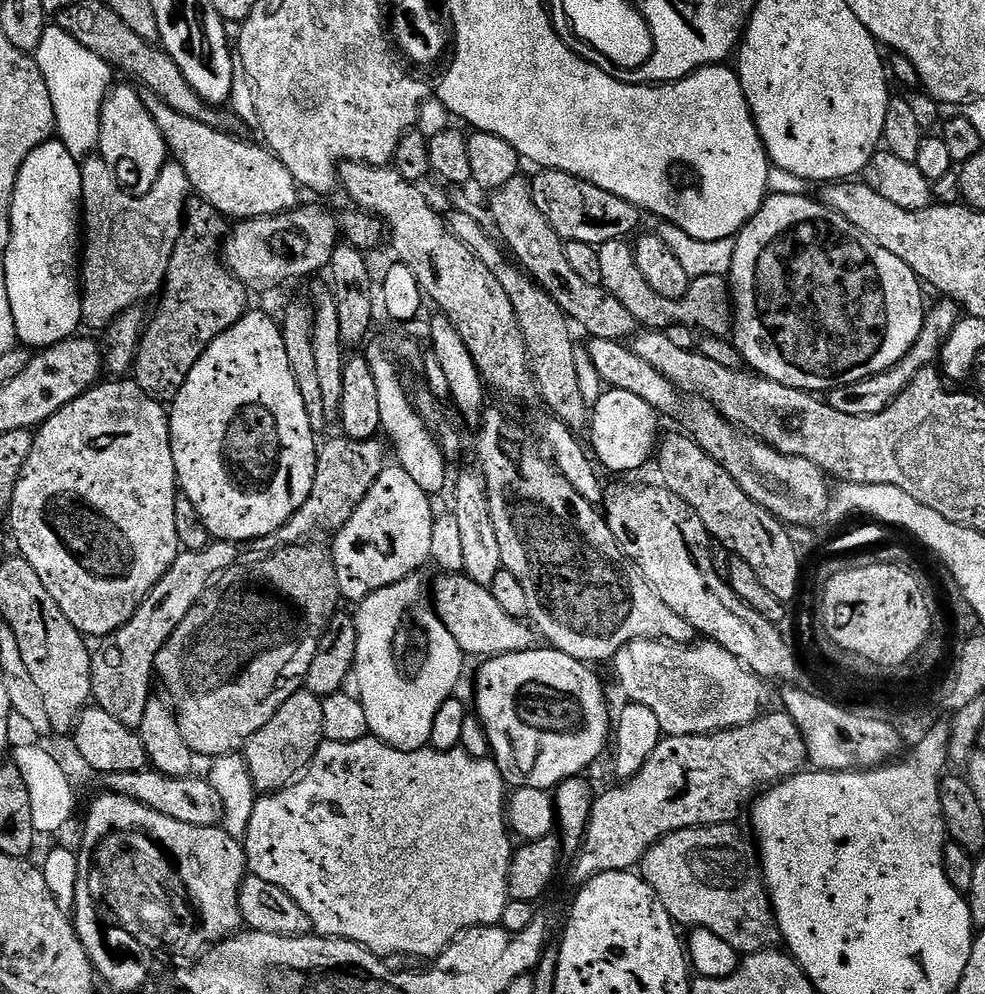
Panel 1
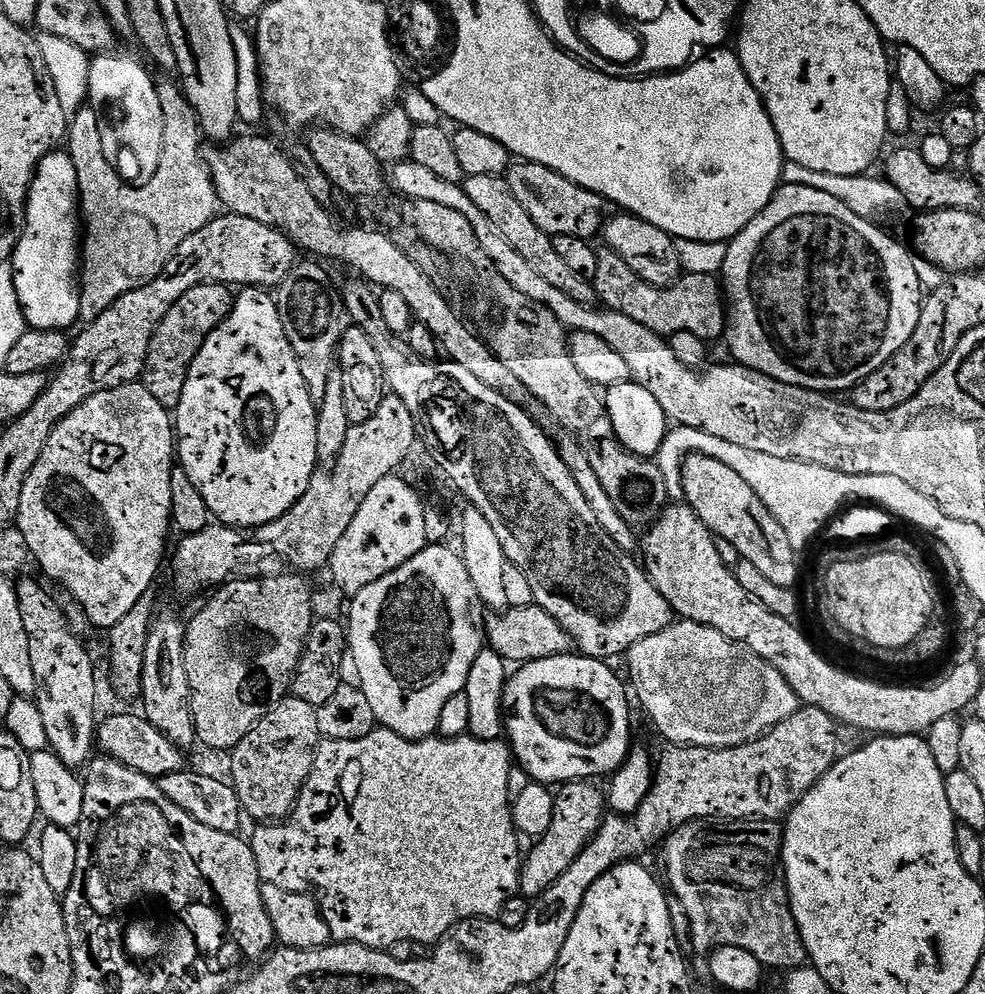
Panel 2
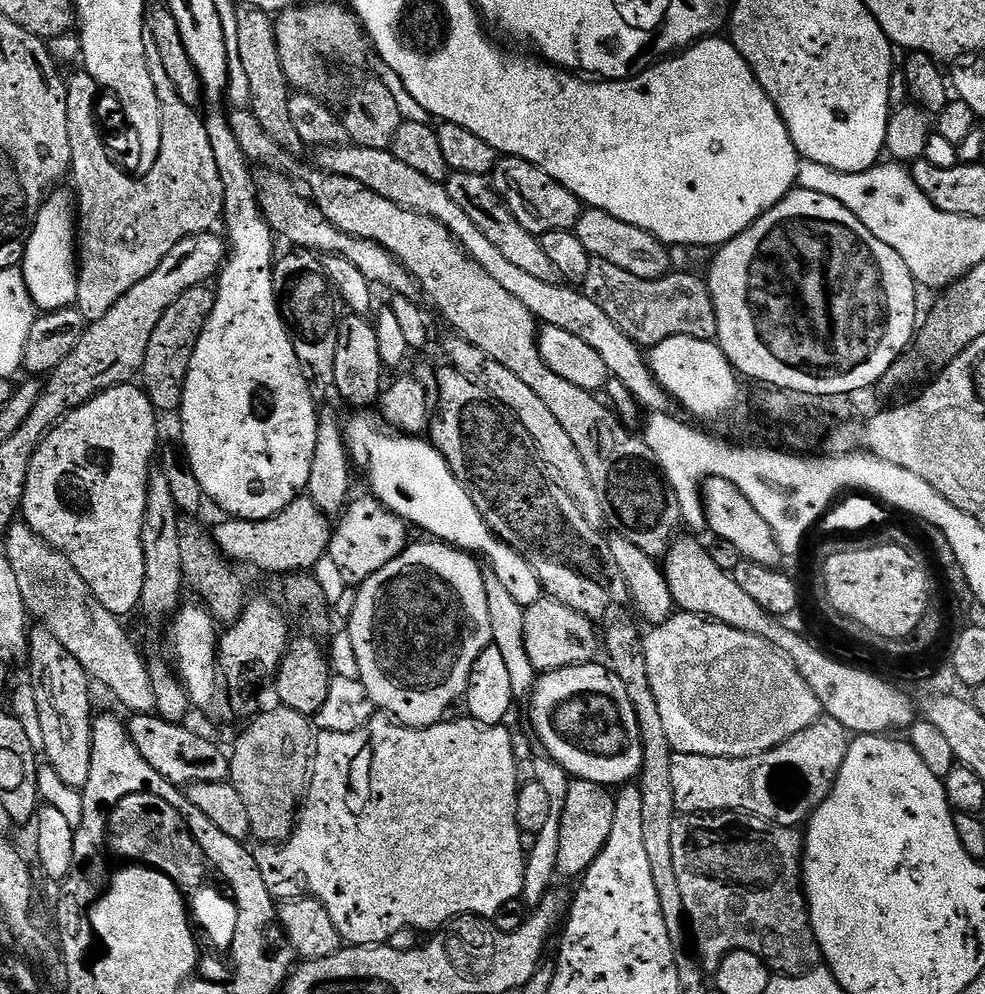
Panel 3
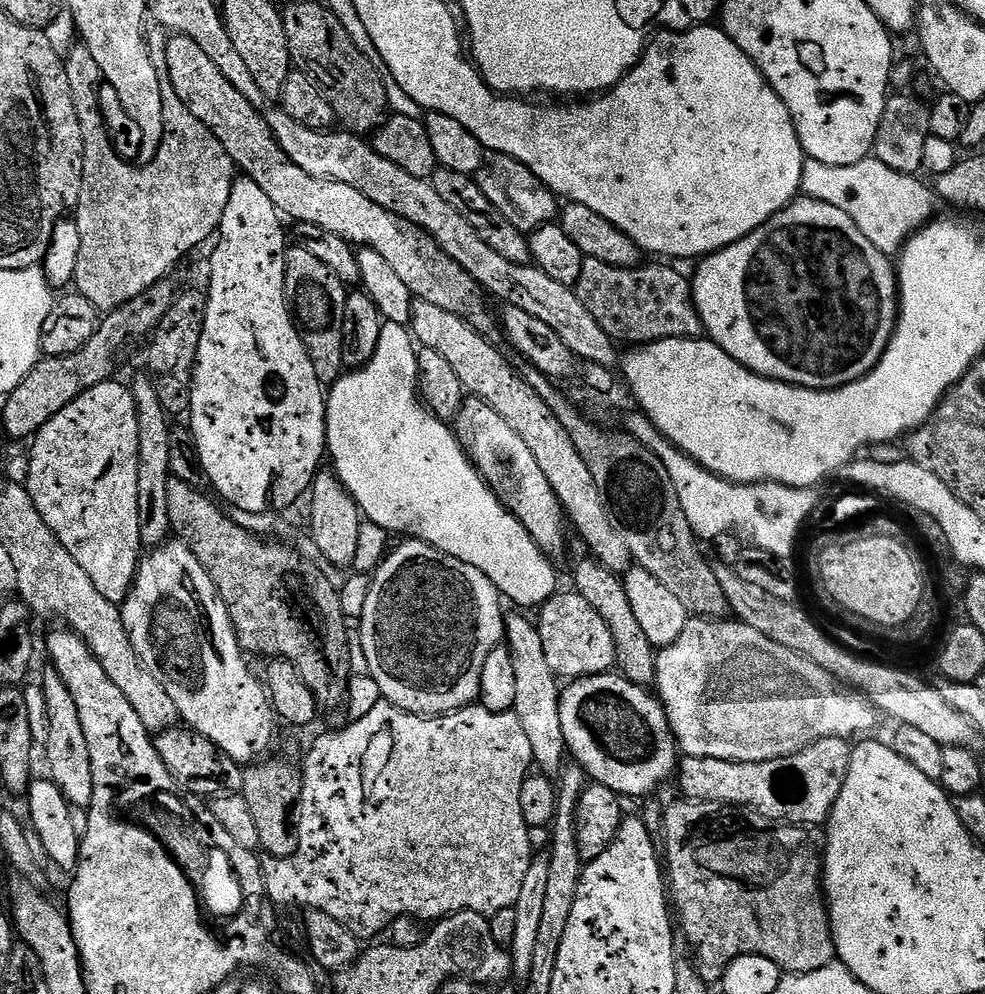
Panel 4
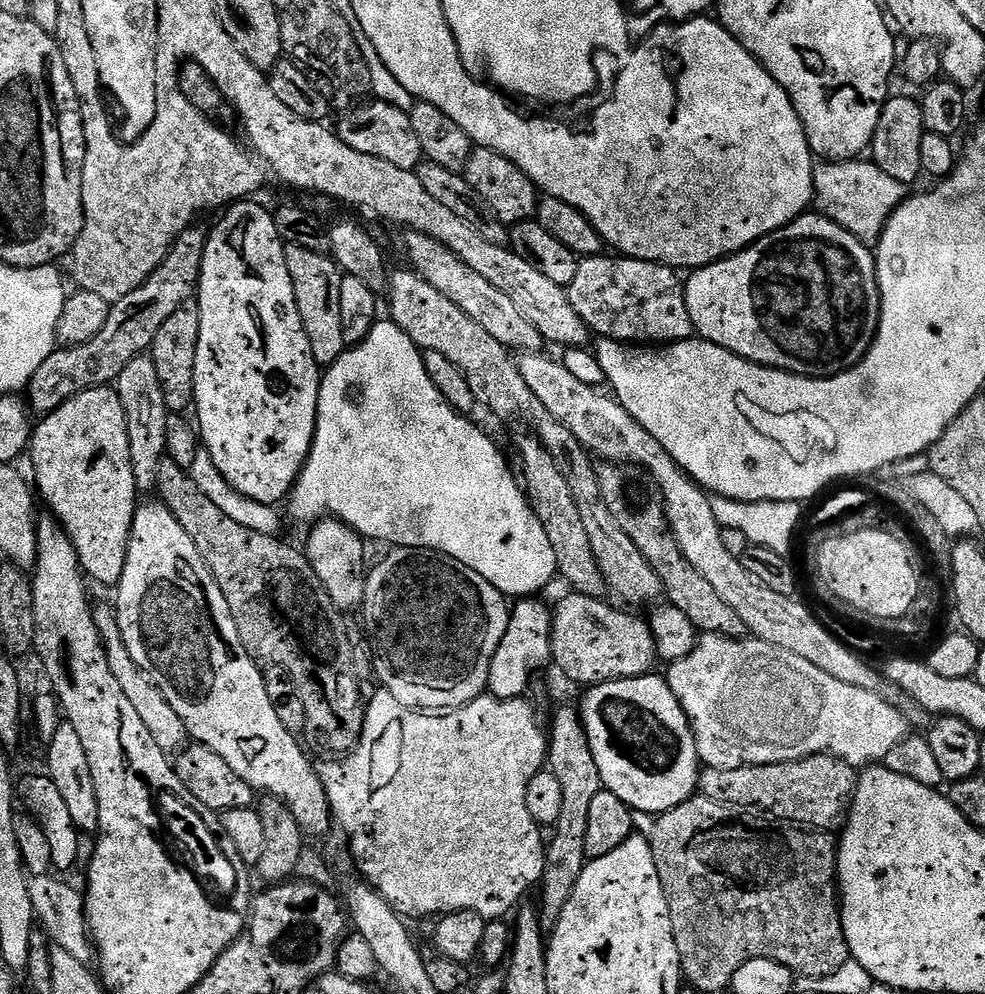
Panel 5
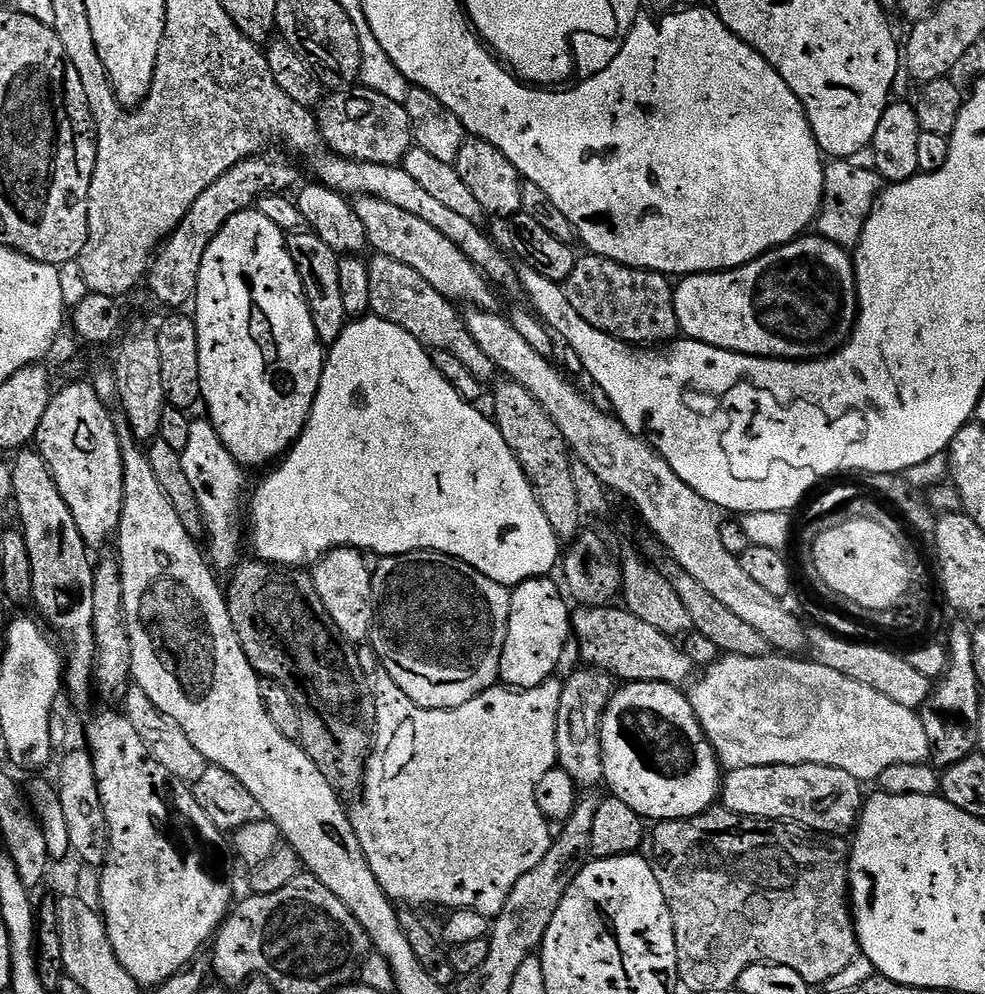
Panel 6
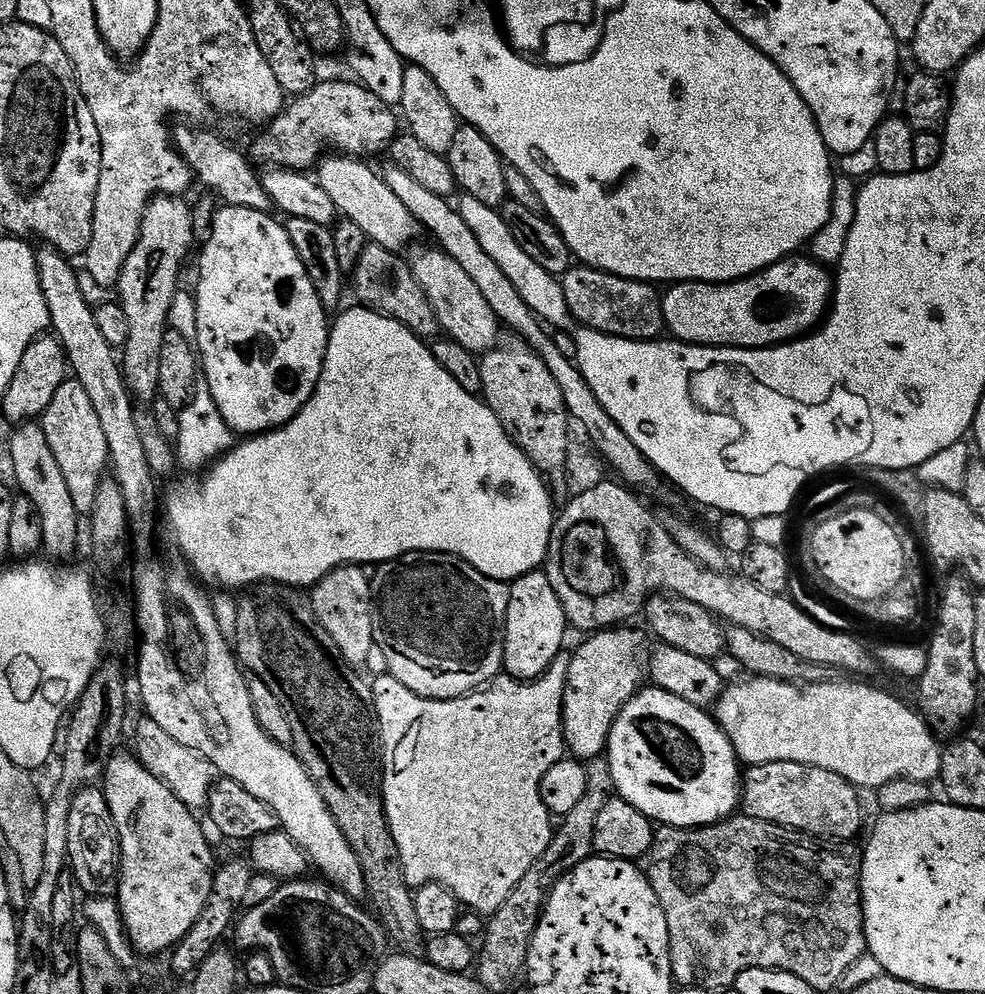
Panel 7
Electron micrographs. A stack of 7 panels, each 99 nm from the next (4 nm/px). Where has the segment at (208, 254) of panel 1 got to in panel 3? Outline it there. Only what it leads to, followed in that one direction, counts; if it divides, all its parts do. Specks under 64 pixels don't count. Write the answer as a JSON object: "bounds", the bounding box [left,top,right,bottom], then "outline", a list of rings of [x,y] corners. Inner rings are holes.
{"bounds":[142,286,216,413],"outline":[[[201,286],[193,288],[191,292],[182,294],[170,310],[158,322],[150,346],[146,346],[146,362],[142,369],[142,387],[148,393],[150,402],[156,407],[157,413],[179,413],[180,403],[184,397],[184,383],[186,374],[190,370],[190,358],[194,358],[194,350],[198,346],[198,338],[212,317],[216,305],[216,294],[211,287]]]}

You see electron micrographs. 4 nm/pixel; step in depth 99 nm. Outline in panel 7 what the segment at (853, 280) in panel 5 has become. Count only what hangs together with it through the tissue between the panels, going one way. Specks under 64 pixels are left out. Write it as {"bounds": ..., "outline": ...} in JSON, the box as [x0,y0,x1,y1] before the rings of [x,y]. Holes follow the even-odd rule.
{"bounds":[663,258,834,348],"outline":[[[789,258],[780,260],[774,266],[770,266],[764,272],[755,272],[753,276],[748,276],[744,280],[735,280],[729,284],[703,284],[697,280],[691,280],[685,284],[673,284],[663,293],[664,297],[664,322],[667,331],[675,339],[686,344],[703,344],[709,348],[773,348],[775,344],[787,344],[790,340],[799,340],[802,336],[807,336],[827,317],[832,303],[834,291],[834,276],[825,265],[816,263],[811,258]]]}

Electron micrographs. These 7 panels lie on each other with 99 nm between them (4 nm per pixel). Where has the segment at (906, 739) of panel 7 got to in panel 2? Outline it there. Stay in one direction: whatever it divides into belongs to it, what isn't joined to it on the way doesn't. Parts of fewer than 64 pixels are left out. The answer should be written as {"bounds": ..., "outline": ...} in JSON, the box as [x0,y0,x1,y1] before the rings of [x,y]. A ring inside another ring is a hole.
{"bounds":[626,619,802,748],"outline":[[[677,619],[666,630],[662,630],[658,634],[650,634],[646,638],[642,638],[635,646],[629,648],[626,653],[626,661],[628,660],[628,676],[631,691],[640,699],[642,707],[648,711],[648,716],[652,719],[652,724],[668,739],[667,743],[672,746],[687,746],[690,748],[733,748],[734,746],[742,746],[750,744],[759,736],[765,736],[774,726],[778,726],[786,718],[790,718],[796,712],[799,712],[802,705],[800,699],[794,694],[794,690],[786,678],[782,678],[782,674],[778,674],[778,670],[774,666],[770,666],[770,662],[766,662],[758,654],[754,654],[749,648],[742,644],[734,644],[730,638],[726,638],[722,634],[718,634],[718,630],[714,630],[708,624],[699,624],[693,620]]]}

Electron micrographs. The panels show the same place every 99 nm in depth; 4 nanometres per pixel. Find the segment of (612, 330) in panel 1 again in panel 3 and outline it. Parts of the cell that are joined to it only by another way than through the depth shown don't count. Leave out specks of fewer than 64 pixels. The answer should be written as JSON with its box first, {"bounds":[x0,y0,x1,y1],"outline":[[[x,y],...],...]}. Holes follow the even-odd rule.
{"bounds":[446,172,557,283],"outline":[[[452,172],[446,181],[446,187],[450,198],[454,198],[454,202],[458,202],[462,210],[466,210],[466,214],[470,214],[474,226],[478,226],[478,230],[482,230],[482,234],[486,234],[486,238],[490,238],[494,246],[498,246],[498,251],[512,265],[519,266],[525,274],[530,274],[541,282],[557,283],[554,265],[550,258],[546,258],[546,250],[542,250],[540,237],[530,234],[530,230],[526,230],[526,226],[522,226],[522,222],[514,218],[511,210],[504,205],[504,199],[492,187],[489,177]]]}

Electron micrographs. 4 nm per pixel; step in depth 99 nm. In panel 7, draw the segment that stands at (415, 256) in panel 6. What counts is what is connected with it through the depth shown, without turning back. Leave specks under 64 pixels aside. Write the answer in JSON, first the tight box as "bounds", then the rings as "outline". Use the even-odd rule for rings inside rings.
{"bounds":[318,155,422,253],"outline":[[[325,155],[318,165],[318,179],[322,190],[330,194],[337,213],[343,219],[358,225],[368,242],[399,253],[400,248],[406,247],[419,232],[422,232],[422,225],[416,220],[414,214],[410,214],[410,210],[402,206],[394,190],[386,186],[383,175],[379,171],[375,172],[368,165],[371,163],[354,156],[328,155]]]}

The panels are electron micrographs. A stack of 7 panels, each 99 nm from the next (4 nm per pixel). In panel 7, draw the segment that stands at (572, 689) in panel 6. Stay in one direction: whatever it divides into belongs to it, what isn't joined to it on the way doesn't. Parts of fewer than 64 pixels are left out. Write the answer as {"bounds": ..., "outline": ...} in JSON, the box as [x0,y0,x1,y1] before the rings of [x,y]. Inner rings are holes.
{"bounds":[564,626,650,762],"outline":[[[620,626],[615,630],[605,630],[589,635],[585,639],[588,641],[576,653],[571,653],[564,683],[564,740],[567,751],[575,759],[581,762],[591,762],[605,755],[610,730],[618,714],[622,714],[626,702],[630,702],[630,698],[634,698],[645,683],[646,669],[650,664],[649,637],[645,636],[640,632],[635,632],[632,626]]]}

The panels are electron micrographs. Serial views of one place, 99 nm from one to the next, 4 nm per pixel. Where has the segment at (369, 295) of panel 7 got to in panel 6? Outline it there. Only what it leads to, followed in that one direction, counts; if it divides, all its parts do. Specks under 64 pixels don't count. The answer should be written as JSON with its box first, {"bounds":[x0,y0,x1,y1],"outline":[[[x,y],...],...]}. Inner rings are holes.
{"bounds":[367,255,498,382],"outline":[[[373,255],[367,261],[370,280],[370,312],[371,315],[380,316],[384,320],[394,322],[394,326],[402,326],[406,334],[410,334],[420,344],[431,351],[449,351],[458,358],[462,365],[470,370],[474,378],[481,382],[487,381],[487,376],[495,377],[498,369],[486,354],[482,354],[470,338],[470,330],[463,319],[456,317],[457,305],[448,300],[418,270],[410,270],[410,266],[402,266],[389,256]]]}

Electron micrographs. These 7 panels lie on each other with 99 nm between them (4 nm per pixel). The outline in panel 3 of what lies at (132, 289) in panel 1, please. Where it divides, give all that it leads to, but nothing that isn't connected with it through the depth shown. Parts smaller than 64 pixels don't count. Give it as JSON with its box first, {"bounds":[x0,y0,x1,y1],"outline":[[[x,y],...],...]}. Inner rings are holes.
{"bounds":[66,51,224,322],"outline":[[[153,51],[150,56],[150,67],[152,77],[154,78],[154,86],[158,90],[158,102],[160,103],[160,113],[162,114],[162,146],[158,158],[154,162],[152,168],[147,169],[143,173],[141,180],[135,180],[132,176],[127,176],[114,161],[108,157],[108,148],[104,145],[104,140],[100,137],[100,124],[96,121],[96,92],[98,93],[98,85],[96,79],[89,72],[77,70],[71,77],[67,77],[66,83],[68,93],[66,94],[66,114],[68,115],[68,125],[70,126],[70,154],[72,155],[72,166],[70,169],[70,180],[76,183],[74,187],[74,195],[78,205],[78,271],[80,281],[78,282],[78,298],[75,307],[79,308],[84,315],[85,321],[91,322],[102,318],[112,307],[118,302],[118,298],[122,298],[122,294],[126,294],[126,290],[130,290],[134,286],[138,286],[138,282],[142,282],[142,278],[146,278],[150,274],[154,274],[154,270],[158,270],[158,266],[162,262],[162,258],[166,258],[166,254],[170,254],[170,250],[174,250],[174,246],[178,246],[178,242],[182,242],[187,236],[196,236],[200,232],[211,232],[217,225],[221,223],[224,214],[224,191],[222,190],[222,178],[218,174],[218,162],[214,160],[214,146],[210,142],[210,138],[206,134],[206,126],[202,116],[196,113],[197,109],[191,104],[182,102],[182,98],[172,89],[170,78],[166,74],[166,70],[162,66],[162,54]]]}

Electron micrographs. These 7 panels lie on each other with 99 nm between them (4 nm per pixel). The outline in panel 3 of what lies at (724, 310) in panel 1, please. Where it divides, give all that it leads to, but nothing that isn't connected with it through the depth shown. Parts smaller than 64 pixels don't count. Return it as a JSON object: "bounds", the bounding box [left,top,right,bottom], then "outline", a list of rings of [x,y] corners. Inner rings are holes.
{"bounds":[582,256,718,350],"outline":[[[597,256],[590,262],[590,274],[582,286],[583,294],[600,309],[631,340],[645,350],[666,342],[666,338],[689,336],[702,342],[715,341],[718,334],[718,318],[707,283],[696,276],[687,276],[679,270],[657,280],[634,278],[619,266],[612,265]]]}

